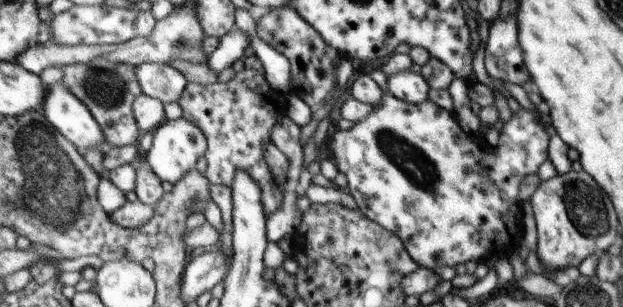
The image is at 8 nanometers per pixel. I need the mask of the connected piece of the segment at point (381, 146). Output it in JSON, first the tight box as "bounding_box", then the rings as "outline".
{"bounding_box":[325,92,551,270],"outline":[[[385,92],[381,101],[361,121],[355,122],[350,129],[333,131],[325,139],[325,145],[331,161],[345,175],[348,194],[353,197],[357,210],[396,234],[402,240],[407,253],[419,266],[436,270],[443,266],[454,268],[464,261],[486,261],[490,256],[489,249],[495,235],[503,236],[504,241],[518,241],[521,226],[520,206],[512,206],[514,232],[505,227],[495,207],[501,207],[497,205],[497,201],[517,199],[521,179],[529,173],[537,173],[537,167],[548,159],[547,139],[550,139],[551,132],[543,128],[536,113],[520,109],[517,113],[512,113],[510,120],[503,124],[502,133],[492,147],[495,153],[489,153],[489,157],[485,159],[485,155],[479,155],[479,140],[483,139],[482,135],[461,131],[446,109],[441,109],[429,99],[411,104]]]}

